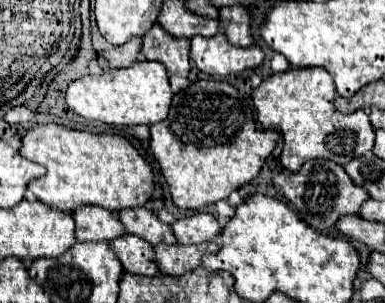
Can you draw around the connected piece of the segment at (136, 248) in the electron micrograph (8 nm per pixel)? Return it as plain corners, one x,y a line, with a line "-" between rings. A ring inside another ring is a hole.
124,235
120,239
114,239
110,247
114,249
128,273
144,277
156,277
160,273
154,257
154,245
146,243
144,239
136,235

